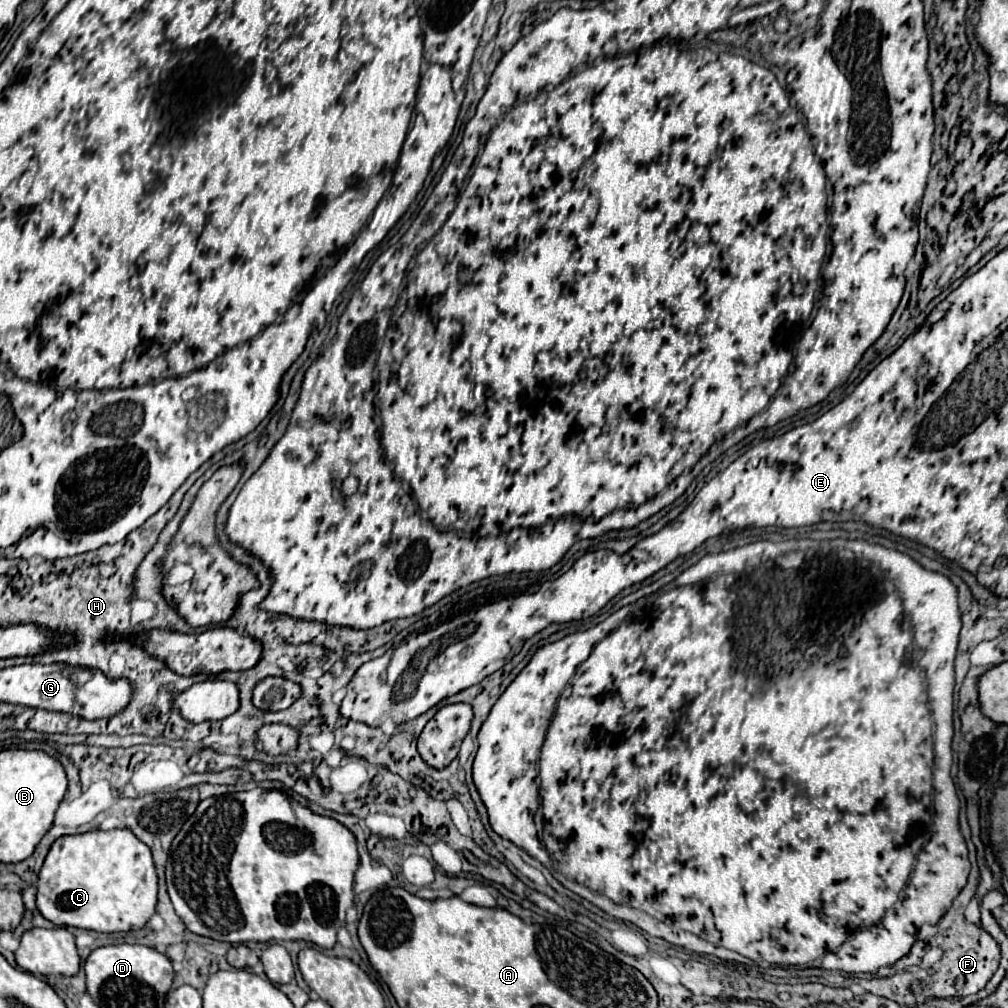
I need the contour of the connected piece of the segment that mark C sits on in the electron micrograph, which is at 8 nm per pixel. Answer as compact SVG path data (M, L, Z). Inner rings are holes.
M117 828L109 832L91 830L85 834L61 836L51 844L43 868L39 872L37 908L47 920L51 920L57 926L65 924L95 932L137 930L143 928L145 922L155 914L155 904L157 904L157 874L151 850L141 840L137 840L137 836L127 828Z

